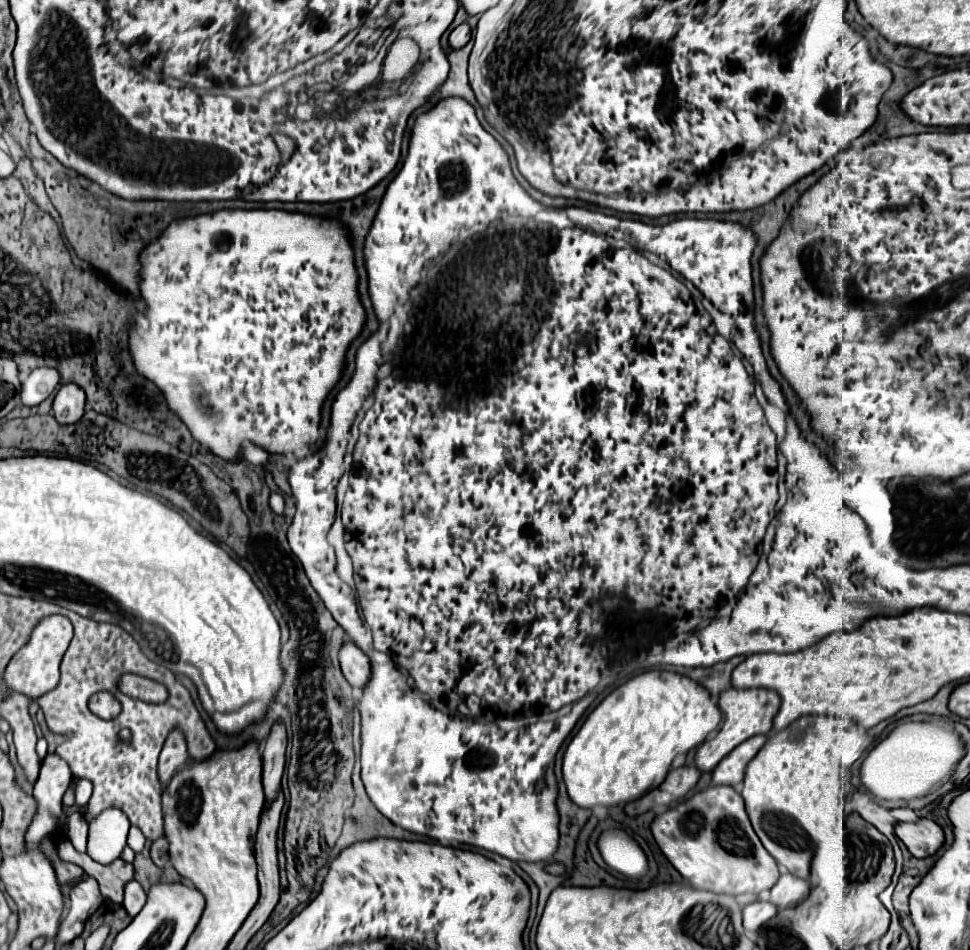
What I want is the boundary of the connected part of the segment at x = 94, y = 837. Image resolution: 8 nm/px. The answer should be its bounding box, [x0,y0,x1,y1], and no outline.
[87,808,130,864]

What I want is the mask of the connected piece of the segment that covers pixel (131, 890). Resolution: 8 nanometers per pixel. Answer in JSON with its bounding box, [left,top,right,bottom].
[124,880,146,916]

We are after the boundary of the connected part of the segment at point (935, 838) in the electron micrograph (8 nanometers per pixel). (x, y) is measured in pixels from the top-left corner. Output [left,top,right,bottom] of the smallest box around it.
[894,818,944,858]

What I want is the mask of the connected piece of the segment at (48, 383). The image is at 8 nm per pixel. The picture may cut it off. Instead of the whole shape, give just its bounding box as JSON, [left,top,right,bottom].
[20,366,60,406]

